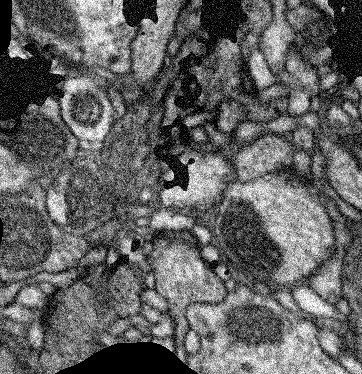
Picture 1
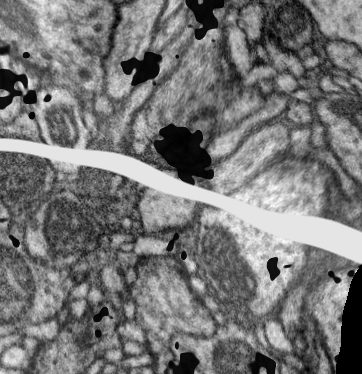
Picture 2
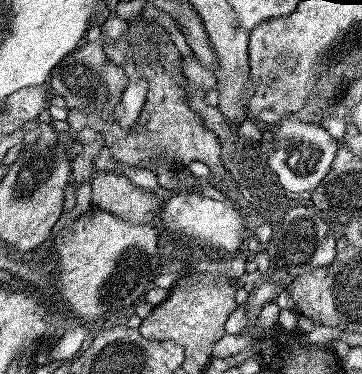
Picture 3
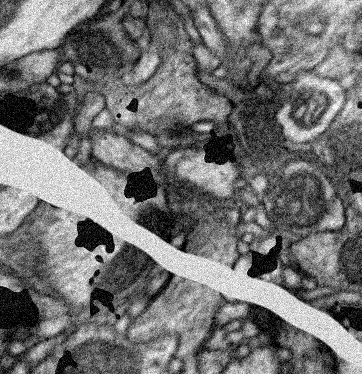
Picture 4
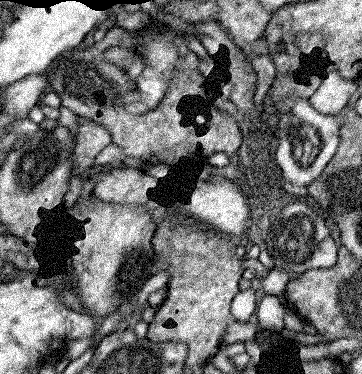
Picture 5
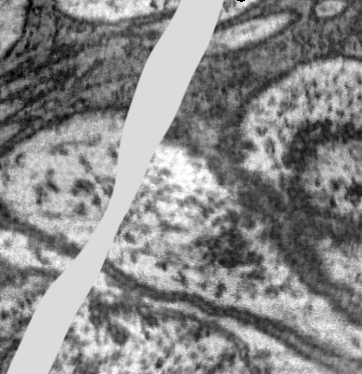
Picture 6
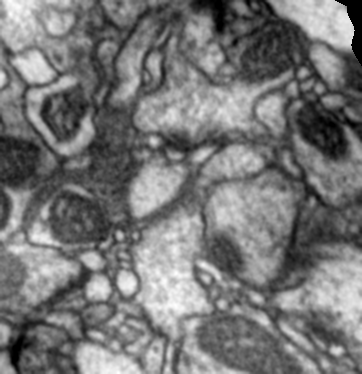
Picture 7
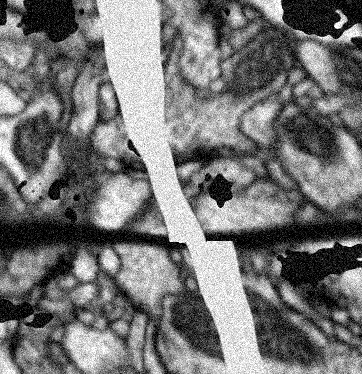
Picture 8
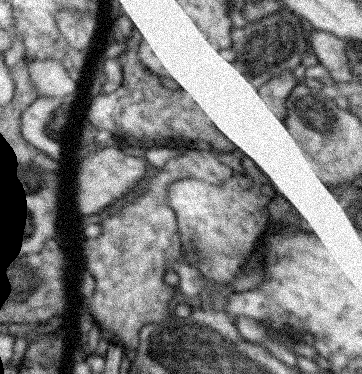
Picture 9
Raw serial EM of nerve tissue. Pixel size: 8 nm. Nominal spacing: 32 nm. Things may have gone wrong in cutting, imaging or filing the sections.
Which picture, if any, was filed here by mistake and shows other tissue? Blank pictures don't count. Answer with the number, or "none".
6

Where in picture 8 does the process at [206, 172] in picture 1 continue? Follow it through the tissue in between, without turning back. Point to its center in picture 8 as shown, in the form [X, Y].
[117, 199]

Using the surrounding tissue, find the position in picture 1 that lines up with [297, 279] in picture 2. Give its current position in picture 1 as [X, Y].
[328, 253]

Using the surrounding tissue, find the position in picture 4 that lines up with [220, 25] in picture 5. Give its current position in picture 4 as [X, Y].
[215, 18]

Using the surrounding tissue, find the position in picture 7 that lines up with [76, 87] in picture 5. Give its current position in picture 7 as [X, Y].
[281, 60]

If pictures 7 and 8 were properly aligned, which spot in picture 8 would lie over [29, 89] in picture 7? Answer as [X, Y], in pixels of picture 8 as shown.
[0, 121]

